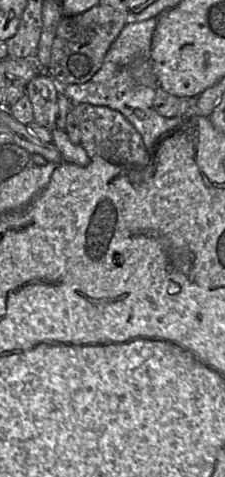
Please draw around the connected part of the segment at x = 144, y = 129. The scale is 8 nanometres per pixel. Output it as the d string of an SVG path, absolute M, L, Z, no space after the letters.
M152 18L142 22L127 23L117 40L111 45L102 66L88 82L62 86L62 92L71 102L71 106L90 104L108 107L120 112L141 135L146 149L150 152L163 135L179 127L184 119L188 118L165 118L158 114L153 108L153 100L157 95L156 90L137 84L131 74L132 64L136 60L150 59L151 41L157 19Z

